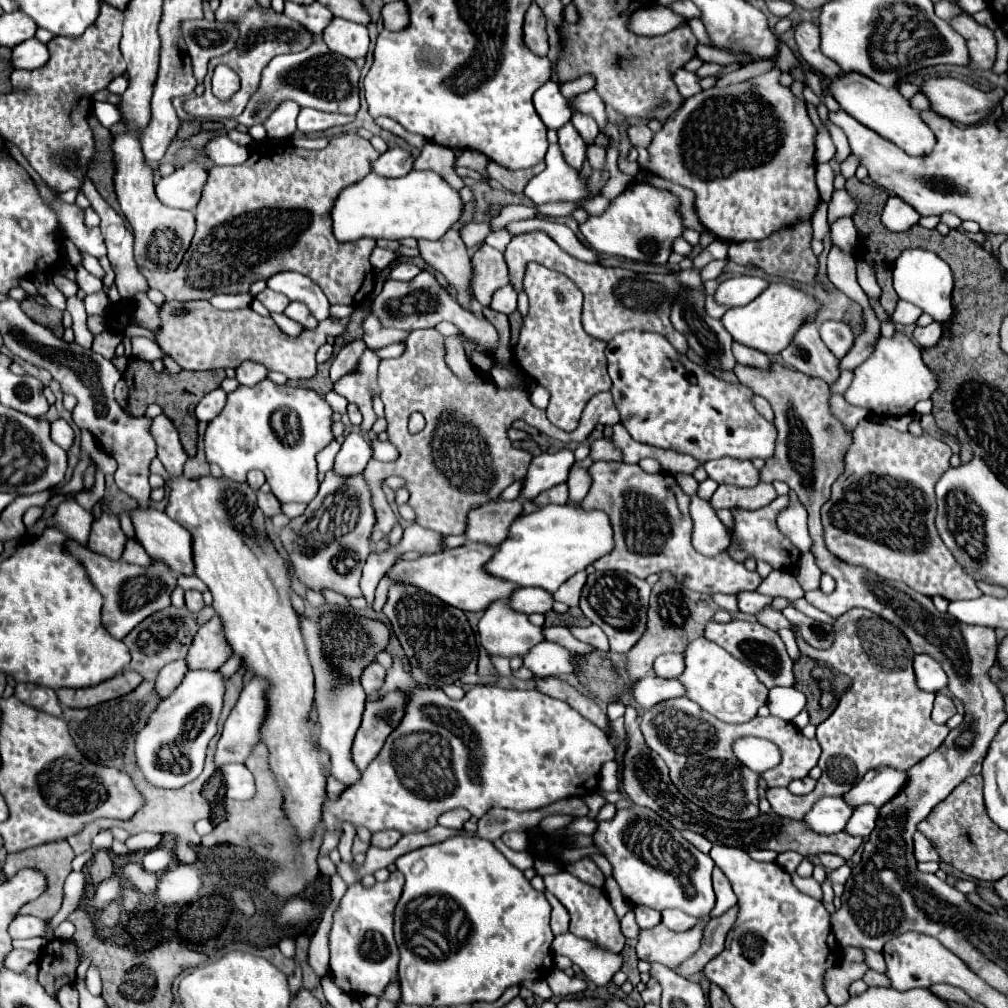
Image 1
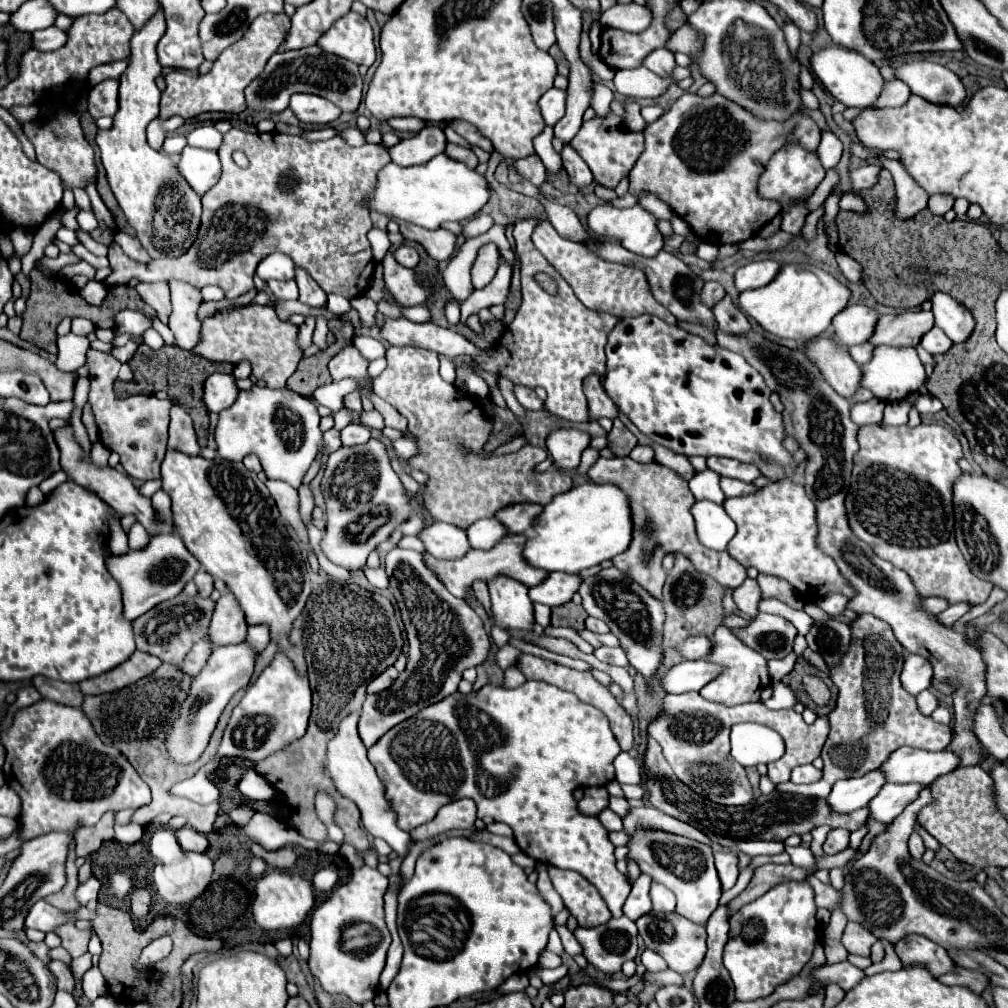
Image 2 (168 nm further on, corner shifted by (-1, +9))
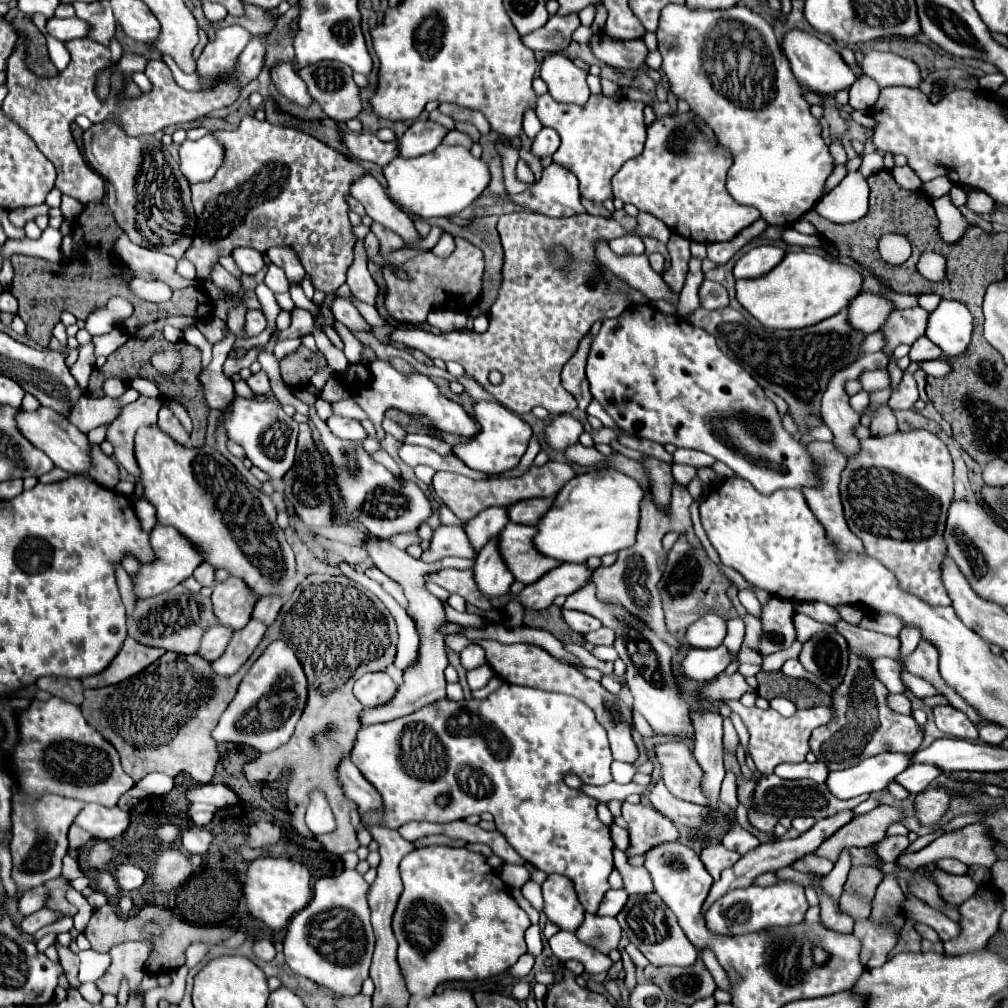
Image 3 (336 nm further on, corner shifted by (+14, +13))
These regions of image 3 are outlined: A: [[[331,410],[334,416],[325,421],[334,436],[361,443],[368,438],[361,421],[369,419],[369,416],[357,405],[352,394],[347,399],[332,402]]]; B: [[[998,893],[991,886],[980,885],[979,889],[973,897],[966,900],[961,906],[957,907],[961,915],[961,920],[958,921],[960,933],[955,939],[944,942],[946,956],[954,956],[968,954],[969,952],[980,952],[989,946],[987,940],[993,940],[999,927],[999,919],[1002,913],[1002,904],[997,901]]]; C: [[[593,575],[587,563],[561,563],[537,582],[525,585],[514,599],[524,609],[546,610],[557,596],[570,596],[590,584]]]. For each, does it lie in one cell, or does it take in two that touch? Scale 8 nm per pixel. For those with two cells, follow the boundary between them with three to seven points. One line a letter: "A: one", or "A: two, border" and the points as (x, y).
A: two, border (334, 416), (336, 414), (344, 415), (360, 421)
B: one
C: one

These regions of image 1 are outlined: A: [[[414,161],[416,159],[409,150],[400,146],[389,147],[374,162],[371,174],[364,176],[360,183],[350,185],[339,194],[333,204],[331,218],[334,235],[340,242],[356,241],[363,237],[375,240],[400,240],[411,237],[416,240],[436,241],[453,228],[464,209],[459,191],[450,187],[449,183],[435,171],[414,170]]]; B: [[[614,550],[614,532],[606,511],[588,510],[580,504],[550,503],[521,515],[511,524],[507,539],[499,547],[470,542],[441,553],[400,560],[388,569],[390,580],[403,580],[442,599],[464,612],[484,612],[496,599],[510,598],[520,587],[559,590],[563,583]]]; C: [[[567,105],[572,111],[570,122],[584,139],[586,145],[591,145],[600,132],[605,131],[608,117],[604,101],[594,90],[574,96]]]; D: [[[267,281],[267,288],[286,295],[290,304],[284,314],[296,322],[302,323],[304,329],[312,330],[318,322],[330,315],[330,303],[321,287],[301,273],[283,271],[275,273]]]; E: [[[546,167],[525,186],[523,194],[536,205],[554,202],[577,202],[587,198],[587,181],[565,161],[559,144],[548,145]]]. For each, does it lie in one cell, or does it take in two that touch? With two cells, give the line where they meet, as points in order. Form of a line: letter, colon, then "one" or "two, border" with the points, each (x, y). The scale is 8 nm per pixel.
A: two, border (413, 170), (397, 177), (382, 176), (376, 172), (371, 172)
B: two, border (496, 547), (485, 564), (485, 569), (499, 578), (514, 582), (519, 587)
C: two, border (572, 114), (575, 112), (588, 114), (597, 123), (600, 131)
D: two, border (290, 302), (300, 300), (318, 321)
E: one

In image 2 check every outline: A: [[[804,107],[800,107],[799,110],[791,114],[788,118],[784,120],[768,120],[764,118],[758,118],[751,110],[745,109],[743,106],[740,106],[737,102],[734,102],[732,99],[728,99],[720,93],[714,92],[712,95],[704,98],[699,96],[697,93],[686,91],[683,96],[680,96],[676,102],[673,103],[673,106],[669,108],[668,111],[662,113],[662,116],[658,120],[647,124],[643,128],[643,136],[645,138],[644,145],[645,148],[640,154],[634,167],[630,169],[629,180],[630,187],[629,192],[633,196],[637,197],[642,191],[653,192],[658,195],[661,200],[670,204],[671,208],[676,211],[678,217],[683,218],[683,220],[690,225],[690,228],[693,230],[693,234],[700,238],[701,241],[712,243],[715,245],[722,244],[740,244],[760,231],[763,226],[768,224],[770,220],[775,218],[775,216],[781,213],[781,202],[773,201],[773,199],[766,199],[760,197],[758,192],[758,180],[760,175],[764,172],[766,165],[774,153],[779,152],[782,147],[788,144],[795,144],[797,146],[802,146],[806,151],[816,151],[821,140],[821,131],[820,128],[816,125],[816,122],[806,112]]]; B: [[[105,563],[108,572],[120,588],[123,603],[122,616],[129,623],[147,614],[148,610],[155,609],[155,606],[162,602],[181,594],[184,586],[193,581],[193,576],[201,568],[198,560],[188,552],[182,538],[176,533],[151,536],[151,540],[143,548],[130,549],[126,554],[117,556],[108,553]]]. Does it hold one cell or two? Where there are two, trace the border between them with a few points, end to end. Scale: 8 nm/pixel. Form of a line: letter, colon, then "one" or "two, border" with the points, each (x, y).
A: one
B: one

